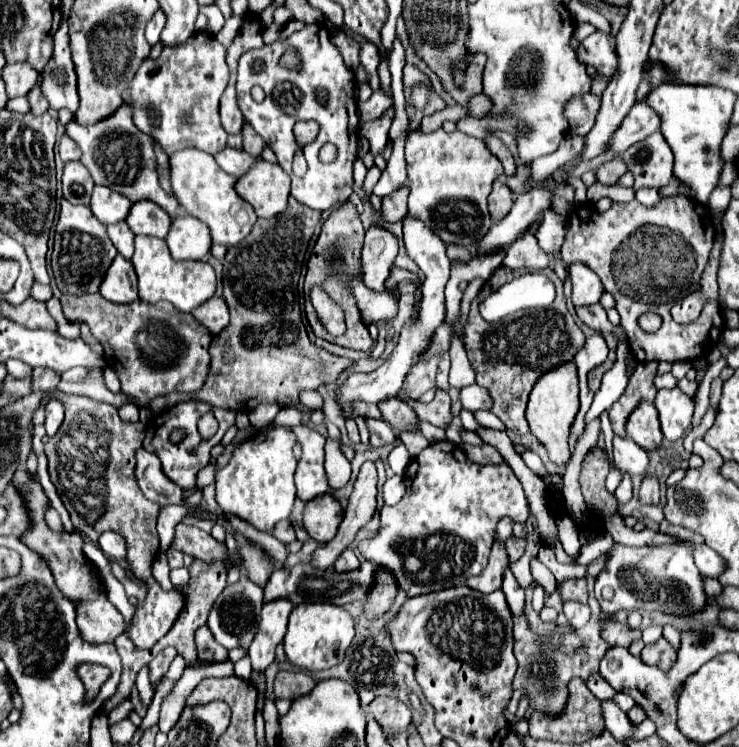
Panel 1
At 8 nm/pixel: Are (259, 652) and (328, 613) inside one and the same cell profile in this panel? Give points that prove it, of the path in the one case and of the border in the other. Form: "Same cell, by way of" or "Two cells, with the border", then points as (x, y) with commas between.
Two cells, with the border (282, 643), (287, 630), (289, 615), (292, 613), (293, 607)

